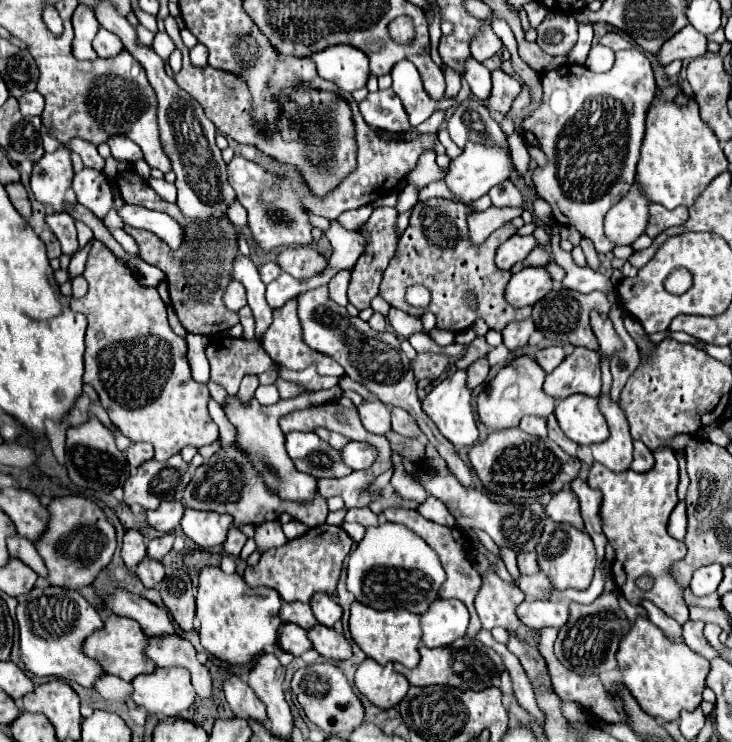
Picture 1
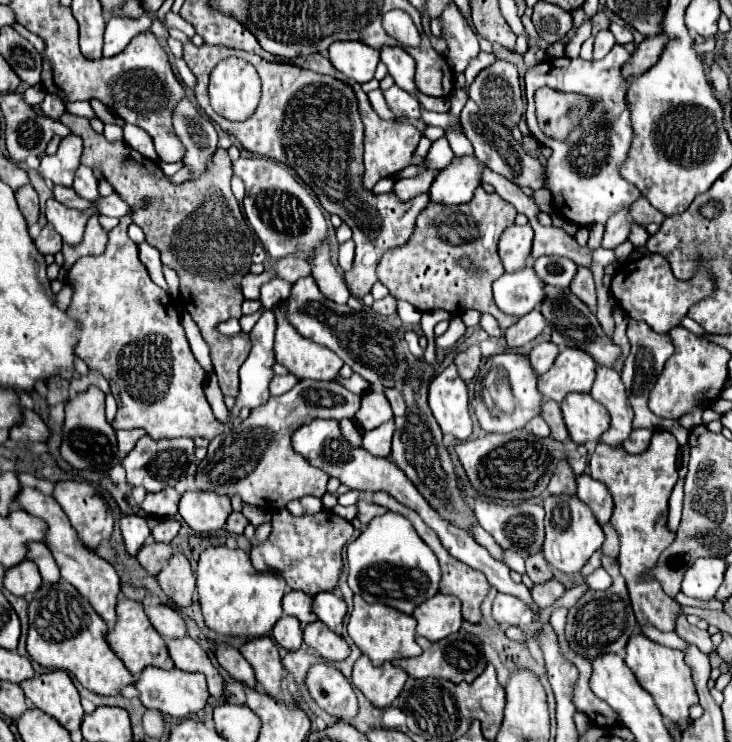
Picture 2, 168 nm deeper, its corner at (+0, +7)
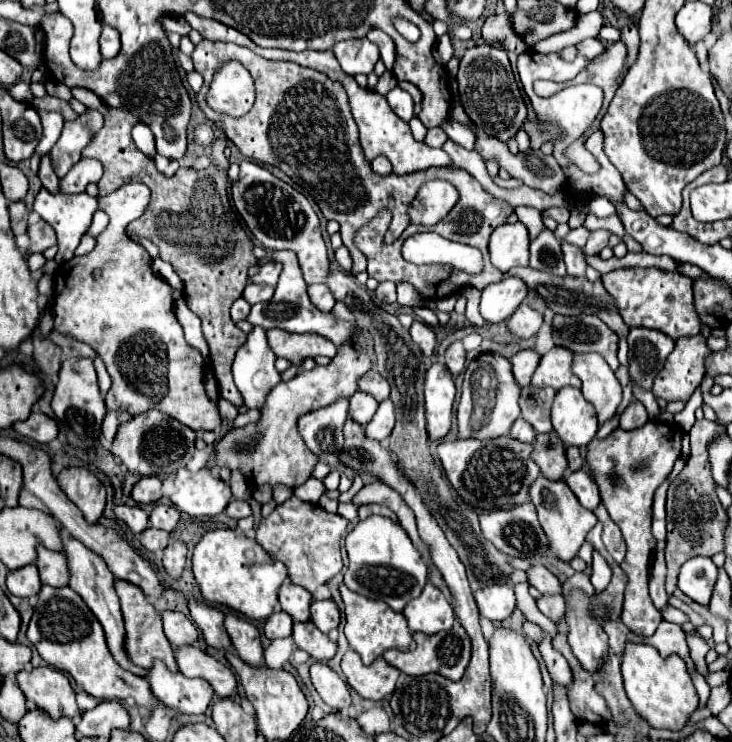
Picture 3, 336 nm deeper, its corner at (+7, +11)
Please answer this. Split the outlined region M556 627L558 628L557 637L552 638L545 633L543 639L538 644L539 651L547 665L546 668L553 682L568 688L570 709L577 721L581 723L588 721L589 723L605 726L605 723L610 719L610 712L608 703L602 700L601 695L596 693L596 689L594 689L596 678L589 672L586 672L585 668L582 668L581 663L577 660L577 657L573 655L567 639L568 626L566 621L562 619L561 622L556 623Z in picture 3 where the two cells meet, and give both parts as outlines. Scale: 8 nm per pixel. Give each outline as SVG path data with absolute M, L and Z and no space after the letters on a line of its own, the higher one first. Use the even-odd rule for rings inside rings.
M566 621L556 623L557 637L552 638L553 647L565 657L572 669L572 685L568 687L568 700L572 714L577 721L606 725L610 719L608 703L594 689L596 678L582 668L577 657L573 655L568 643L568 626Z
M545 633L538 646L553 682L557 682L566 688L572 685L572 669L570 669L565 657L553 647L552 637Z

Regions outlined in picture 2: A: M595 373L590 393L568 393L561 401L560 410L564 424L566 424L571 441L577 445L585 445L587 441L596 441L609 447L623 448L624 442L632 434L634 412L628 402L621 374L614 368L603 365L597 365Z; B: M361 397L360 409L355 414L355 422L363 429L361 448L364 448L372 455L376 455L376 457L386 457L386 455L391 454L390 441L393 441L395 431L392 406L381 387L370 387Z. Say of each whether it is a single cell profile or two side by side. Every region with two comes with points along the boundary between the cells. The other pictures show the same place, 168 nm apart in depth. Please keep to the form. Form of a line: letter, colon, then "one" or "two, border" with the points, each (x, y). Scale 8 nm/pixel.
A: two, border (588, 394), (607, 410), (610, 418), (609, 427), (599, 437), (599, 441)
B: two, border (392, 420), (382, 422), (374, 428), (363, 432)

